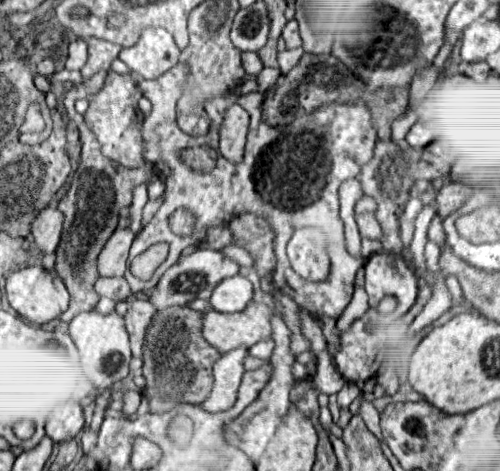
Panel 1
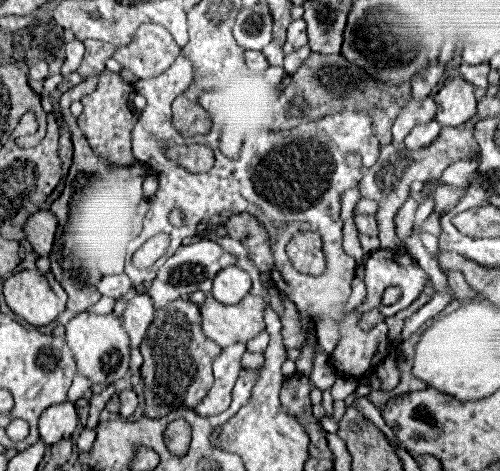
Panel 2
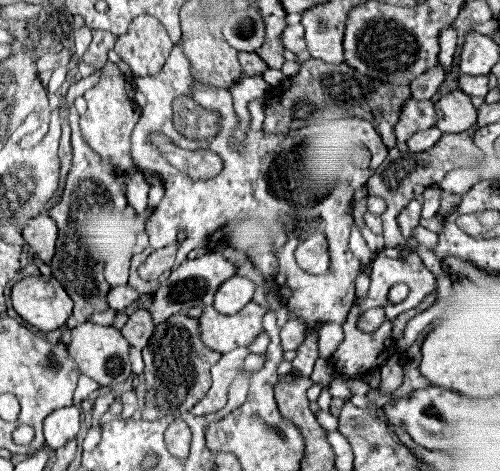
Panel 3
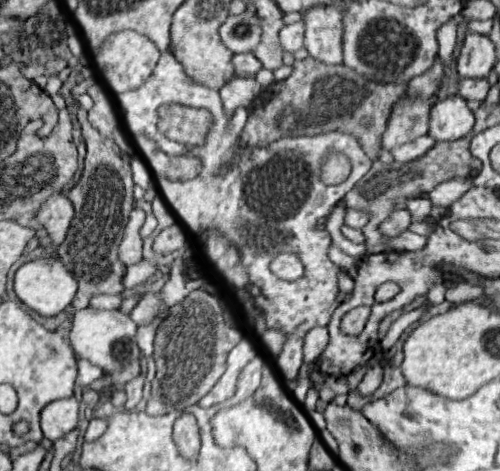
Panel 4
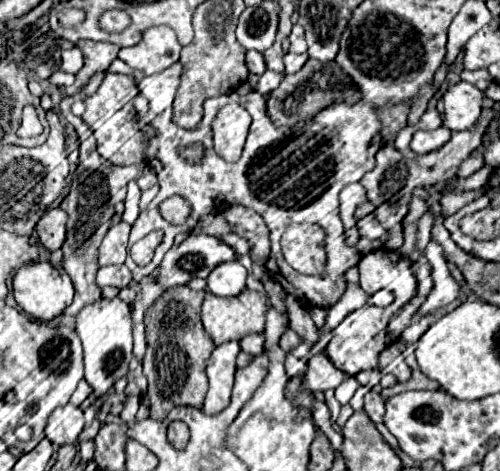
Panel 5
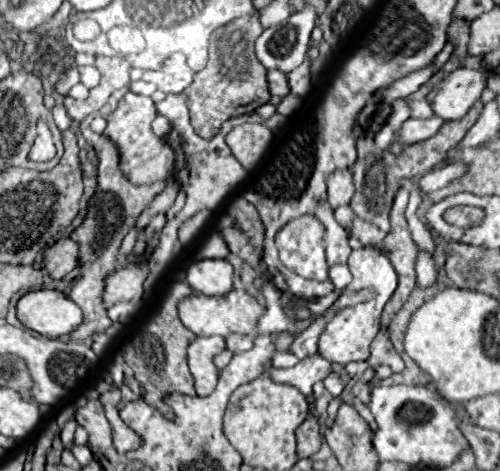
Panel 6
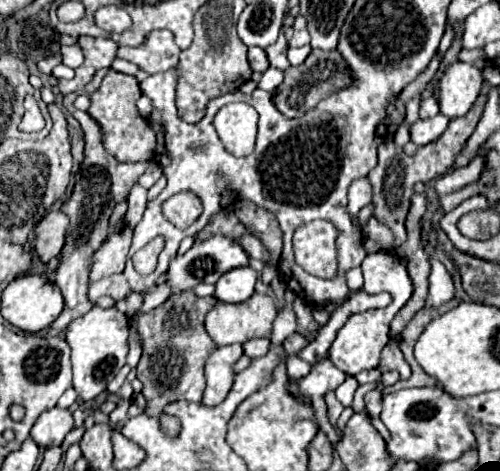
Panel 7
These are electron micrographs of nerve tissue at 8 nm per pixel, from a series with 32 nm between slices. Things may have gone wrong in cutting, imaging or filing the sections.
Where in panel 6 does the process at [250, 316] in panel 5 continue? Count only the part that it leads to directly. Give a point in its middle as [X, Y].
[235, 315]

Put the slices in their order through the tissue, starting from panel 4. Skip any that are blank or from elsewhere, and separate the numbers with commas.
4, 3, 2, 1, 5, 7, 6

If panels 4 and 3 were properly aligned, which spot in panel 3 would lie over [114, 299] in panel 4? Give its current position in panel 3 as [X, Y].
[105, 318]

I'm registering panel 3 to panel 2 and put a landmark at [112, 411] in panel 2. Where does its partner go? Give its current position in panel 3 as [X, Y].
[116, 413]

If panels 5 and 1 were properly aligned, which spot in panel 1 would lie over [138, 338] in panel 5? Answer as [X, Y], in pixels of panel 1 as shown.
[137, 346]

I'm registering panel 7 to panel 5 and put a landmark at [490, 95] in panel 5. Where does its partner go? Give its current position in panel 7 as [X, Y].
[486, 77]

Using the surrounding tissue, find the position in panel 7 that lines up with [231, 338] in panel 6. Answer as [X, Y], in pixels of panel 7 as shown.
[249, 345]

